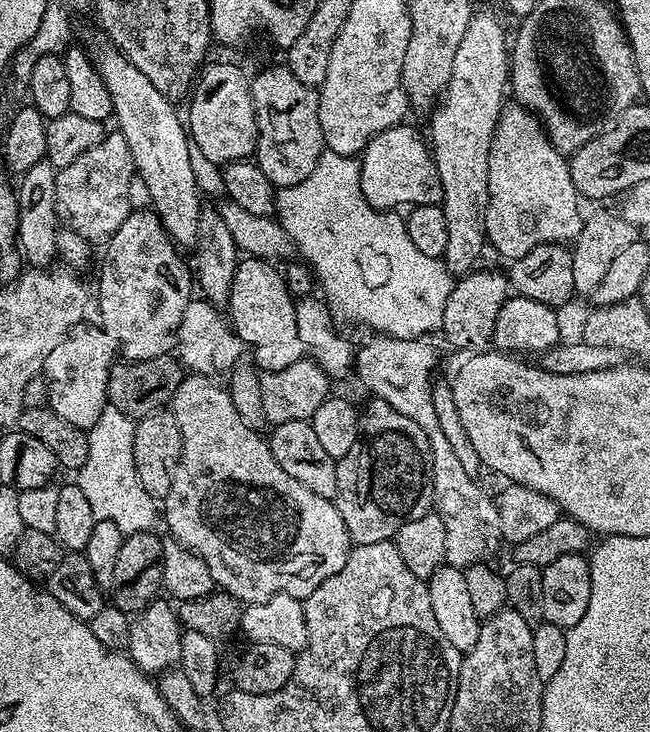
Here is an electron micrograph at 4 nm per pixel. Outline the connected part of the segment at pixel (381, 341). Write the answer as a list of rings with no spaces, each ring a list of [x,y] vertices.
[[[368,334],[368,337],[360,344],[360,349],[354,352],[354,372],[360,375],[360,380],[366,387],[372,388],[371,395],[378,400],[390,402],[398,414],[406,414],[426,434],[430,442],[432,451],[432,506],[437,514],[442,518],[442,526],[446,526],[446,550],[444,551],[444,564],[450,568],[461,570],[468,568],[471,564],[478,564],[489,559],[491,552],[496,552],[502,545],[500,534],[500,523],[498,522],[498,510],[495,499],[487,496],[479,488],[477,477],[466,474],[462,470],[462,461],[454,454],[454,449],[450,447],[450,442],[446,442],[442,434],[442,426],[438,426],[438,413],[434,411],[434,394],[432,386],[434,375],[432,371],[436,368],[437,353],[432,351],[430,346],[426,346],[423,339],[399,340],[393,336],[381,336],[379,334]]]

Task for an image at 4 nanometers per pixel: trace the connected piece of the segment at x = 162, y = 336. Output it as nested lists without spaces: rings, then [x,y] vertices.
[[[134,210],[126,218],[126,222],[122,222],[122,226],[118,226],[118,230],[112,235],[108,241],[106,241],[106,247],[108,248],[104,252],[104,261],[100,264],[100,317],[98,317],[98,323],[101,328],[104,329],[104,333],[112,340],[115,351],[120,352],[125,361],[129,360],[149,360],[150,358],[158,358],[165,355],[169,351],[170,345],[173,343],[176,335],[176,327],[182,322],[182,314],[186,310],[188,301],[193,299],[194,296],[194,272],[186,261],[180,257],[181,249],[177,245],[173,244],[170,237],[168,237],[168,231],[165,230],[162,222],[156,213],[151,210]]]

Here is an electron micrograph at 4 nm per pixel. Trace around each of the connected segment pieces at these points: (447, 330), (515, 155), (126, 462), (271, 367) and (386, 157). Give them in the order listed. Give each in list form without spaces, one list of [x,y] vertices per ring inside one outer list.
[[[480,271],[461,275],[453,283],[450,299],[446,301],[446,314],[442,314],[442,335],[448,339],[448,348],[461,348],[464,354],[485,351],[492,344],[498,310],[502,310],[510,295],[510,281],[503,271]]]
[[[512,102],[505,107],[501,112],[498,122],[496,123],[496,133],[490,142],[490,170],[488,171],[488,205],[486,206],[486,230],[484,231],[487,243],[496,247],[496,252],[500,256],[505,256],[508,262],[522,258],[526,254],[530,254],[530,250],[534,250],[543,244],[563,244],[567,245],[569,242],[575,242],[578,234],[582,230],[585,217],[580,216],[580,204],[578,193],[572,175],[568,169],[569,157],[565,153],[557,150],[552,144],[552,140],[548,137],[544,130],[544,125],[539,116],[528,111],[523,104],[519,102]]]
[[[112,405],[104,408],[98,422],[87,431],[87,460],[76,474],[76,483],[89,499],[96,518],[114,521],[125,536],[155,529],[156,520],[158,524],[158,502],[146,494],[134,466],[135,429],[131,417]]]
[[[248,256],[236,265],[234,282],[230,286],[230,298],[226,310],[230,315],[230,327],[239,337],[241,345],[253,356],[257,369],[264,372],[277,372],[305,355],[298,338],[295,317],[296,300],[289,281],[284,280],[275,263],[259,256]]]
[[[407,124],[387,128],[375,135],[361,153],[360,185],[363,196],[380,211],[407,206],[441,205],[444,200],[442,182],[431,149],[419,132]]]

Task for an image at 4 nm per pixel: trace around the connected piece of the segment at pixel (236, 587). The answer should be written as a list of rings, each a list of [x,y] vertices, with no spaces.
[[[199,374],[185,375],[172,396],[170,410],[178,418],[182,430],[182,454],[174,474],[174,486],[162,501],[162,520],[172,531],[171,539],[188,548],[206,566],[214,578],[216,588],[228,592],[244,604],[266,602],[279,592],[303,601],[330,574],[340,572],[348,561],[350,541],[346,522],[338,514],[333,501],[306,490],[298,478],[290,478],[272,453],[272,445],[260,437],[257,429],[242,422],[227,387],[216,385],[215,379]]]

